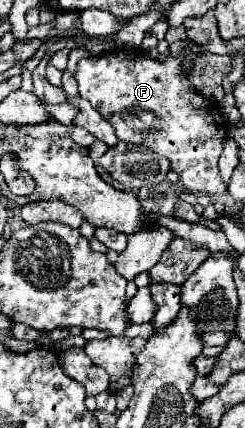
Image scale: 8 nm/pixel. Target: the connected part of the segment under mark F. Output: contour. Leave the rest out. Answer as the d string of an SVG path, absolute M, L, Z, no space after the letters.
M119 49L109 55L97 55L97 57L83 57L79 59L77 67L77 85L79 95L91 103L93 109L97 109L117 131L117 137L127 143L143 145L157 155L171 161L171 171L179 175L179 181L189 189L191 193L205 193L205 195L223 195L227 191L227 185L223 183L217 167L217 159L223 149L223 141L227 137L229 121L221 115L219 105L199 93L193 91L191 83L187 83L185 73L181 71L181 55L167 57L165 61L151 59L147 55Z

